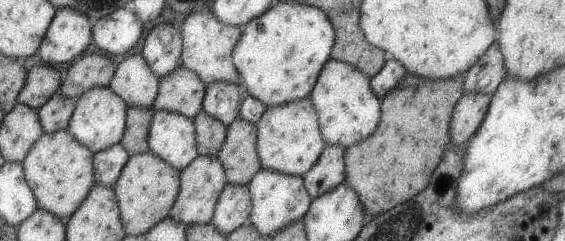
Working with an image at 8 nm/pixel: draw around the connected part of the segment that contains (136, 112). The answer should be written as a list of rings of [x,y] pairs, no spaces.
[[[128,107],[126,129],[121,143],[129,155],[150,151],[149,127],[155,113],[154,109],[145,109],[145,107]]]

